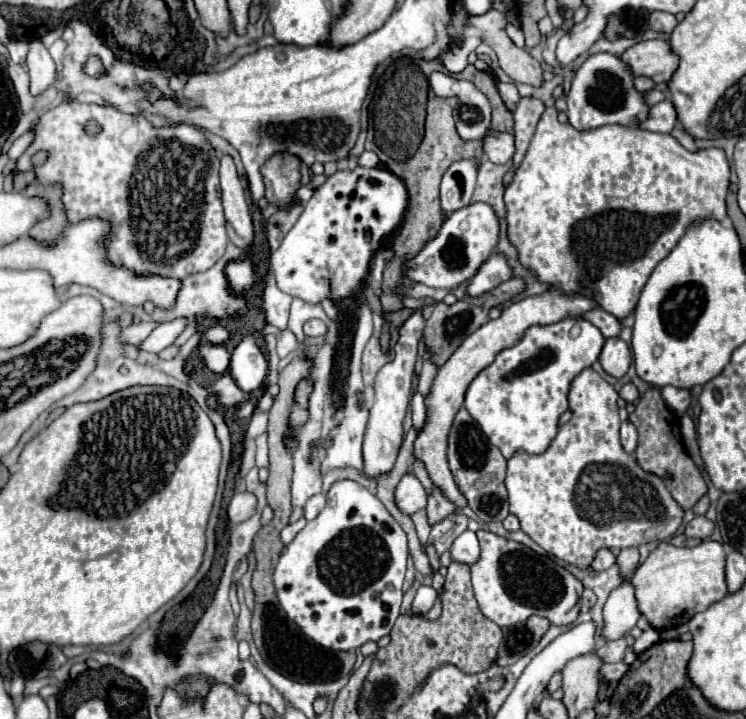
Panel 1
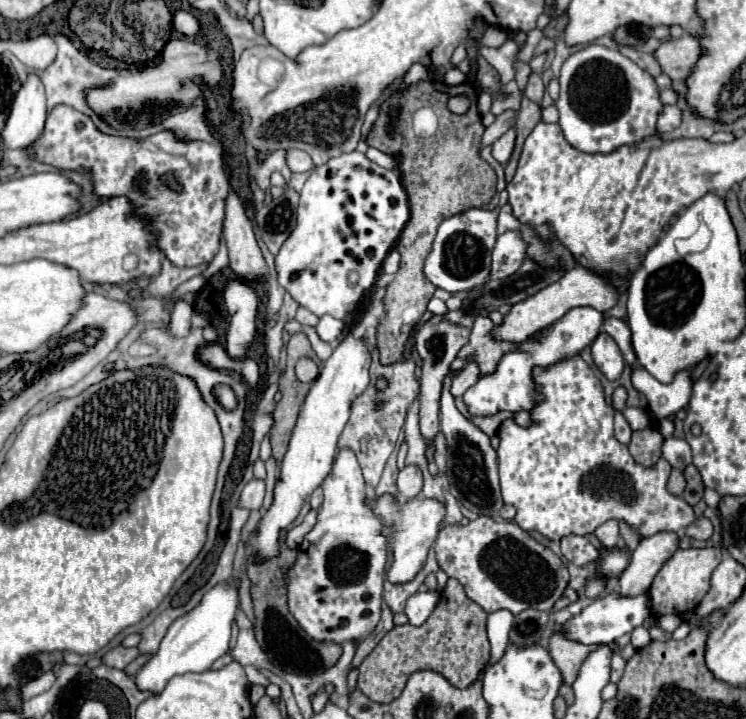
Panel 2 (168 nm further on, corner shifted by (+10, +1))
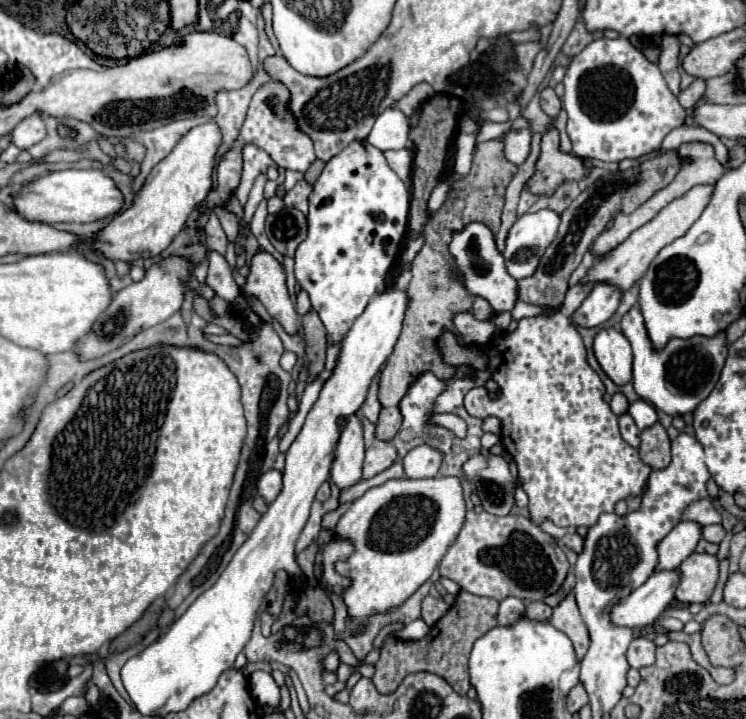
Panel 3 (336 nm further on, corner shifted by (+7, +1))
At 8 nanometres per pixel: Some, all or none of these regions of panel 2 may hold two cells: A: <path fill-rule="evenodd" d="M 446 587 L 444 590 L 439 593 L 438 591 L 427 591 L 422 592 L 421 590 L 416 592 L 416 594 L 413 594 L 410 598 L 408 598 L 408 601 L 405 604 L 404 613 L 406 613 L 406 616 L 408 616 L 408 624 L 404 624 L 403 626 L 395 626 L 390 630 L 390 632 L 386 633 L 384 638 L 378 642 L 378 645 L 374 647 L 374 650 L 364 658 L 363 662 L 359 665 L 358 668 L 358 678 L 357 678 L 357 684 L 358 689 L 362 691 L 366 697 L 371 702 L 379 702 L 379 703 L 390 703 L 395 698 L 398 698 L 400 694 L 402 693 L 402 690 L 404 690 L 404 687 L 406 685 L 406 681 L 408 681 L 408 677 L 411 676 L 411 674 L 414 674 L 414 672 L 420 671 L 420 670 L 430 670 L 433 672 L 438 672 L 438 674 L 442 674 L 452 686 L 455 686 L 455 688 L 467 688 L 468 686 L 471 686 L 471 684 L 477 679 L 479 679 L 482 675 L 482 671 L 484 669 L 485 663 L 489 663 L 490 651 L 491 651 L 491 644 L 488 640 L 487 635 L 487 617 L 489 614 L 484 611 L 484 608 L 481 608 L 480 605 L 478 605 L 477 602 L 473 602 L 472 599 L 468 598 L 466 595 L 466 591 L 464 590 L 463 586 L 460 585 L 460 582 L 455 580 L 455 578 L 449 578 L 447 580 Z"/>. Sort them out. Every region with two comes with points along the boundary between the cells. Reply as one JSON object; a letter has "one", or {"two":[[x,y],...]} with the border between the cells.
{"A":{"two":[[441,593],[437,604],[420,625],[408,623]]}}

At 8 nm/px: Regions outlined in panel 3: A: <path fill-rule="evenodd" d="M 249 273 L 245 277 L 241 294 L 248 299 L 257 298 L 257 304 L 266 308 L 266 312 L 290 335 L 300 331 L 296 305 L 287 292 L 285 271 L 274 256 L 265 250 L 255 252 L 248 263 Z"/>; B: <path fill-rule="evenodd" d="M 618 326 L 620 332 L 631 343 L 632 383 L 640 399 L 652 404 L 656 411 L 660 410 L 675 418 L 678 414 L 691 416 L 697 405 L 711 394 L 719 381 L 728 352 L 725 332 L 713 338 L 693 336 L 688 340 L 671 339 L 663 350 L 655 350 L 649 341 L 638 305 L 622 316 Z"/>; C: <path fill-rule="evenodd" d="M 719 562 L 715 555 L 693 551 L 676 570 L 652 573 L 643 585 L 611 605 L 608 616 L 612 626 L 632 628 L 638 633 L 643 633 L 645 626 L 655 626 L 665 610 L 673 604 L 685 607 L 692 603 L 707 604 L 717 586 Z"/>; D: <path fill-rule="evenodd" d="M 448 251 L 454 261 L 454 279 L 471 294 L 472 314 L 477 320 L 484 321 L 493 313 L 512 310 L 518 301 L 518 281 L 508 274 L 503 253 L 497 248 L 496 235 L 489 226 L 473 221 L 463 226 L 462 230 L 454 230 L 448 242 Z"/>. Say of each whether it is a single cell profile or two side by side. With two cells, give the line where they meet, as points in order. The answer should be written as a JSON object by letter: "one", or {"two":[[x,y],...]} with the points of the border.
{"A":"one","B":"one","C":{"two":[[676,570],[679,579],[673,594],[675,603]]},"D":{"two":[[472,297],[482,297],[493,312]]}}

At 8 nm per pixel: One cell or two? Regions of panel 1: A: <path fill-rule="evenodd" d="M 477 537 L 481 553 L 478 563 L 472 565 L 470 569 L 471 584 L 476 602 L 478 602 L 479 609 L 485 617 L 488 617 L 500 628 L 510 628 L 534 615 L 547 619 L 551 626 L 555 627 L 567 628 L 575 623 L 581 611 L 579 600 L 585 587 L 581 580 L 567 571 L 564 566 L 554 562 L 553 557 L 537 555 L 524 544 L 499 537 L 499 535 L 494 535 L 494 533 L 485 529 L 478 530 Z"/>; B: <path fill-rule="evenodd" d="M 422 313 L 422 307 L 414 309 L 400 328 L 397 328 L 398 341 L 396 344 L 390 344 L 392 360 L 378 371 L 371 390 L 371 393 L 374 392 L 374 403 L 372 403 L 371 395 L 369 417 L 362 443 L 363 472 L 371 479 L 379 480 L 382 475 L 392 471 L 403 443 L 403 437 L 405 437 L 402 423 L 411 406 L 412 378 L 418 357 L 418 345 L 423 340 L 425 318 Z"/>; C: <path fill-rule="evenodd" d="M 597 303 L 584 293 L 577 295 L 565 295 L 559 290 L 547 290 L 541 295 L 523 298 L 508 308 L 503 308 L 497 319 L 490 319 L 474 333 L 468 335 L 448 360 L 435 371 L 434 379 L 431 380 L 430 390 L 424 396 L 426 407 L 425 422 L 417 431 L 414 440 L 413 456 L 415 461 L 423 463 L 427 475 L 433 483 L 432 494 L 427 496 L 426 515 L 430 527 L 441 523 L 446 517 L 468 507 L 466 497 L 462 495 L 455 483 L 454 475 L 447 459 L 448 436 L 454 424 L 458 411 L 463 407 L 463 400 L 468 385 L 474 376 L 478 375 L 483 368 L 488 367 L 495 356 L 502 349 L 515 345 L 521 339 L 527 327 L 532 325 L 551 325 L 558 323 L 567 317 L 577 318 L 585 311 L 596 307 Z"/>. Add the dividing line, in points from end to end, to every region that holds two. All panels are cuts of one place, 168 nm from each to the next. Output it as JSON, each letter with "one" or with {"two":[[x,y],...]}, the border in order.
{"A":"one","B":"one","C":{"two":[[433,486],[446,498],[458,510]]}}

